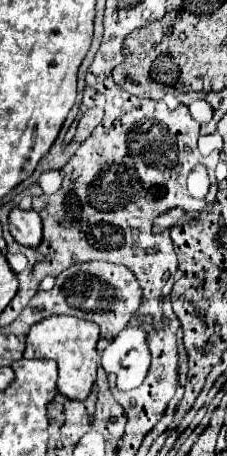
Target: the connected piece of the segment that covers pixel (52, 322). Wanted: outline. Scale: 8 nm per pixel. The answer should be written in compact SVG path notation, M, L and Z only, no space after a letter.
M53 315L35 323L27 333L27 349L25 359L53 359L59 365L59 379L57 391L67 399L85 399L91 393L95 383L97 371L97 341L99 341L99 327L91 321L77 319L77 317L63 317Z

